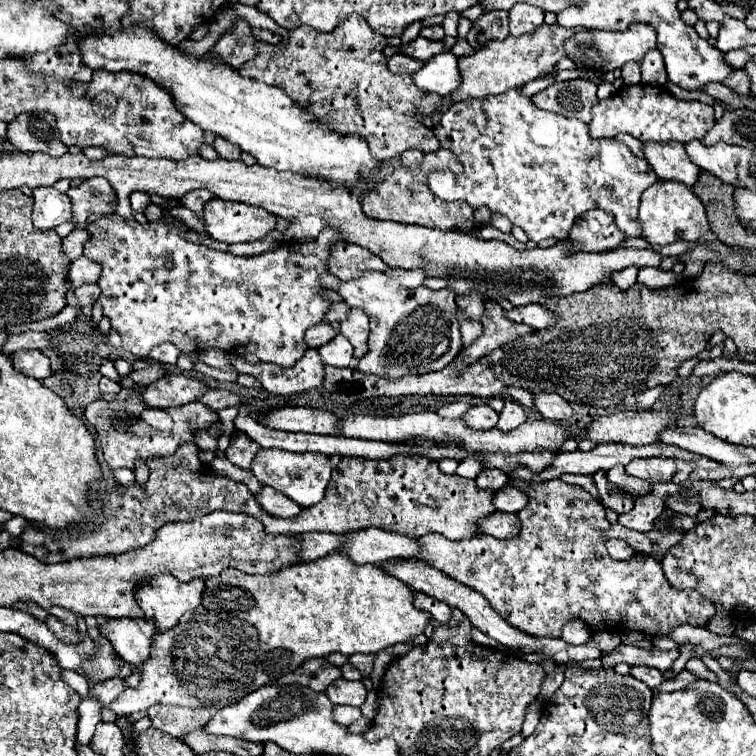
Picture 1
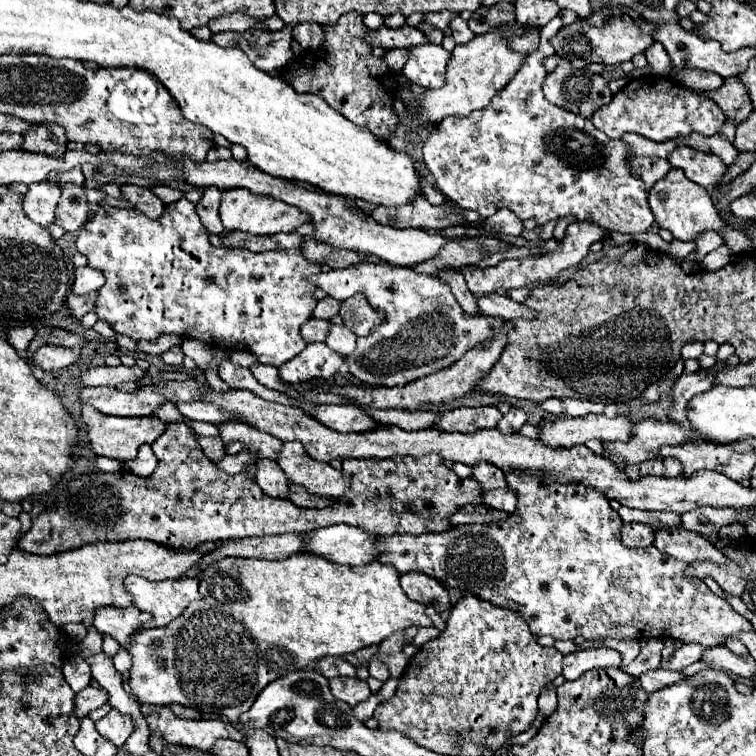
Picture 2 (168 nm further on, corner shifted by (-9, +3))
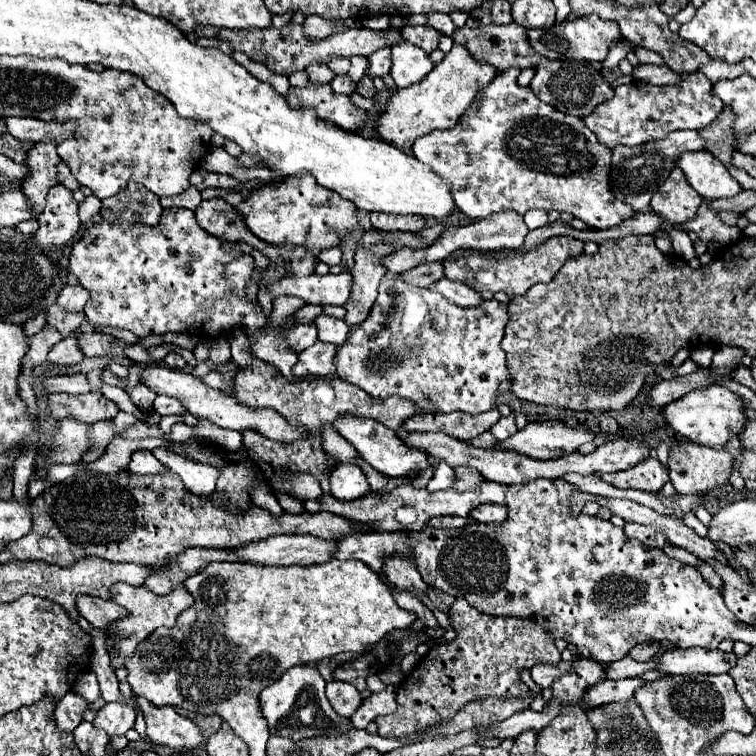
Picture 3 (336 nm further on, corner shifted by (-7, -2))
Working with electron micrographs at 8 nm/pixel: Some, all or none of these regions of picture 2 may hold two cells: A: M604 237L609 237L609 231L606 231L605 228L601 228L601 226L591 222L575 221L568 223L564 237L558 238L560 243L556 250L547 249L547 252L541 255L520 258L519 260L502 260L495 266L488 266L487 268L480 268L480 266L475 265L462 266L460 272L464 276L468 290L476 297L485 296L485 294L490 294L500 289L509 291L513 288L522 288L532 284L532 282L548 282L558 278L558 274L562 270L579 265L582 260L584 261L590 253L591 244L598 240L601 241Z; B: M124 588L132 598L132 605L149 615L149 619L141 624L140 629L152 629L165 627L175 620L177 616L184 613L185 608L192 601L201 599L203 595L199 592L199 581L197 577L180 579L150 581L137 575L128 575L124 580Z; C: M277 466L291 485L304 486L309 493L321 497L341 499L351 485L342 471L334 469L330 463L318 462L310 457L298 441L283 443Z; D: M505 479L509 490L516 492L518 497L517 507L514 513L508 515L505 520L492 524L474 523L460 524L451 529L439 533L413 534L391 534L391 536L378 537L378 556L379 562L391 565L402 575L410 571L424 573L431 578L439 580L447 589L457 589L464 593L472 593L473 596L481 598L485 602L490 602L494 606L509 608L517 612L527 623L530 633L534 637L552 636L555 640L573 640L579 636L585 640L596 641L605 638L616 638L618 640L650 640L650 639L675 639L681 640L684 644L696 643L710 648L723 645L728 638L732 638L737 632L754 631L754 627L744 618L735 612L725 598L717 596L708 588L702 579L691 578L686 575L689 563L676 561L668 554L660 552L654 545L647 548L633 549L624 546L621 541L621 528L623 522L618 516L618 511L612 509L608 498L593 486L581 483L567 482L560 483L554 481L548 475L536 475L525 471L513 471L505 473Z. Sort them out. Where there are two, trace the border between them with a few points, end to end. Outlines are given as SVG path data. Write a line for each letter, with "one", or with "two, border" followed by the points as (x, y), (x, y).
A: one
B: one
C: one
D: one

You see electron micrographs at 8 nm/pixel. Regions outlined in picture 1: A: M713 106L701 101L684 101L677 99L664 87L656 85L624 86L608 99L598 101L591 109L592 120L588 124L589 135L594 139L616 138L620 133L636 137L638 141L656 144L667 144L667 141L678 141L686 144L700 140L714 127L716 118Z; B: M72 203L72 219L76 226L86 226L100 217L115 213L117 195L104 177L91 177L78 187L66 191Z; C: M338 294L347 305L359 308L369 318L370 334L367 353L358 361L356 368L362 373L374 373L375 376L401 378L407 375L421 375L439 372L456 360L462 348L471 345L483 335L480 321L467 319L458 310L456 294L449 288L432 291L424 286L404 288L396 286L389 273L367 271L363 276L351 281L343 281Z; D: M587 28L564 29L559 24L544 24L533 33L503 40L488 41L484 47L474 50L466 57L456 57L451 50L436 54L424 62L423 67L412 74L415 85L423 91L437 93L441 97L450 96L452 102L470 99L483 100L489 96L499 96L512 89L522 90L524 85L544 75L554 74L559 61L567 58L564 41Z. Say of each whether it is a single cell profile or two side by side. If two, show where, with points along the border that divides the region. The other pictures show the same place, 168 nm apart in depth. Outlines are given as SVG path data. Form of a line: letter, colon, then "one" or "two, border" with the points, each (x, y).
A: one
B: one
C: two, border (457, 309), (455, 315), (459, 323), (462, 347)
D: two, border (458, 57), (457, 66), (462, 74), (461, 83), (449, 95)

